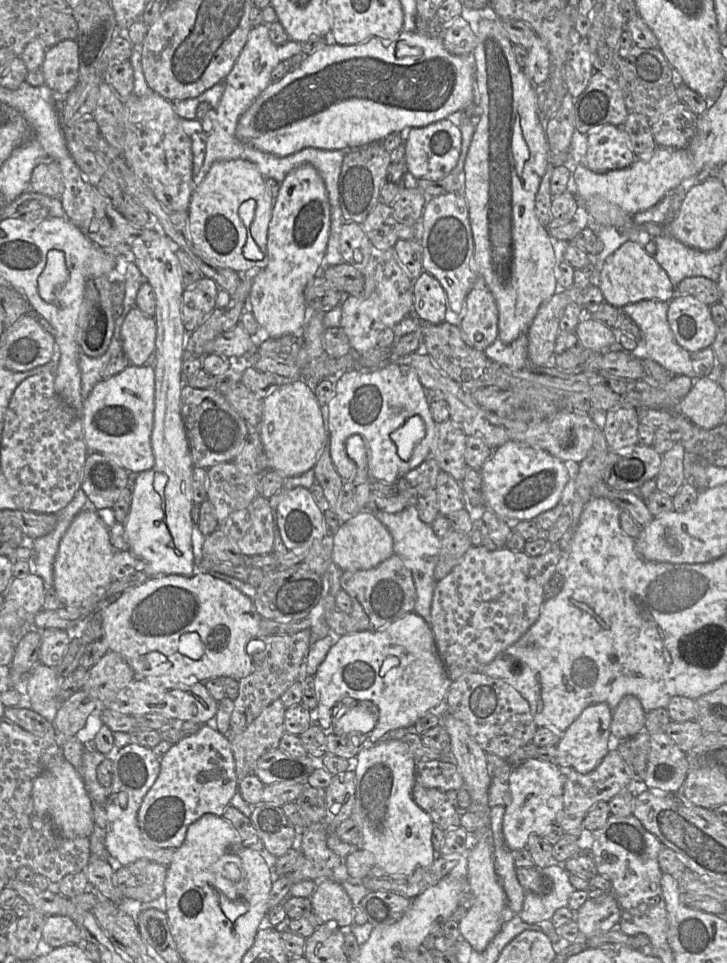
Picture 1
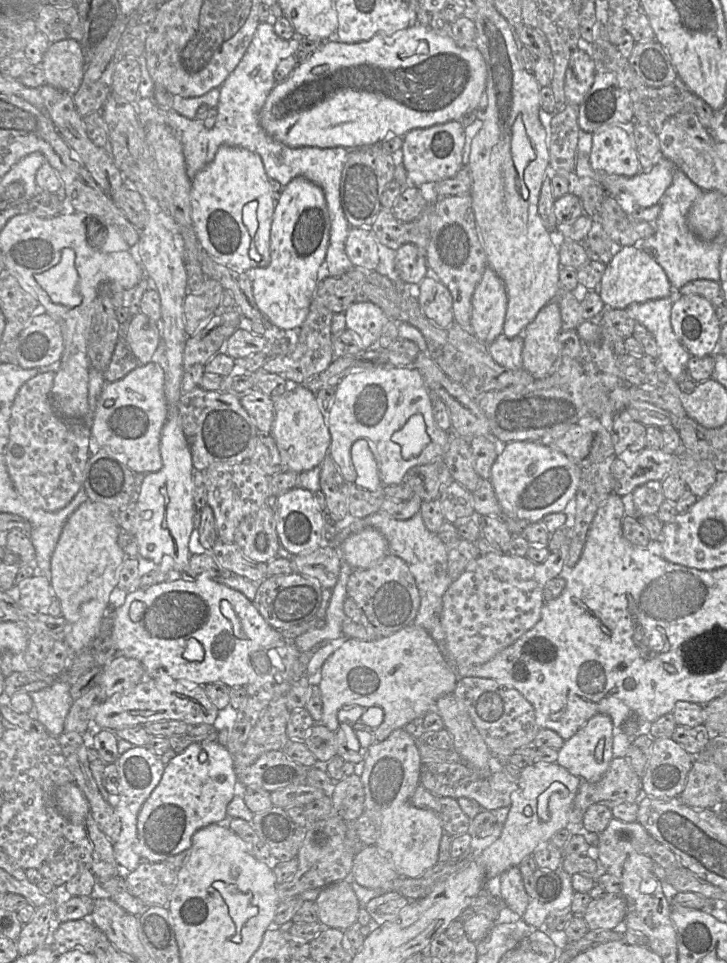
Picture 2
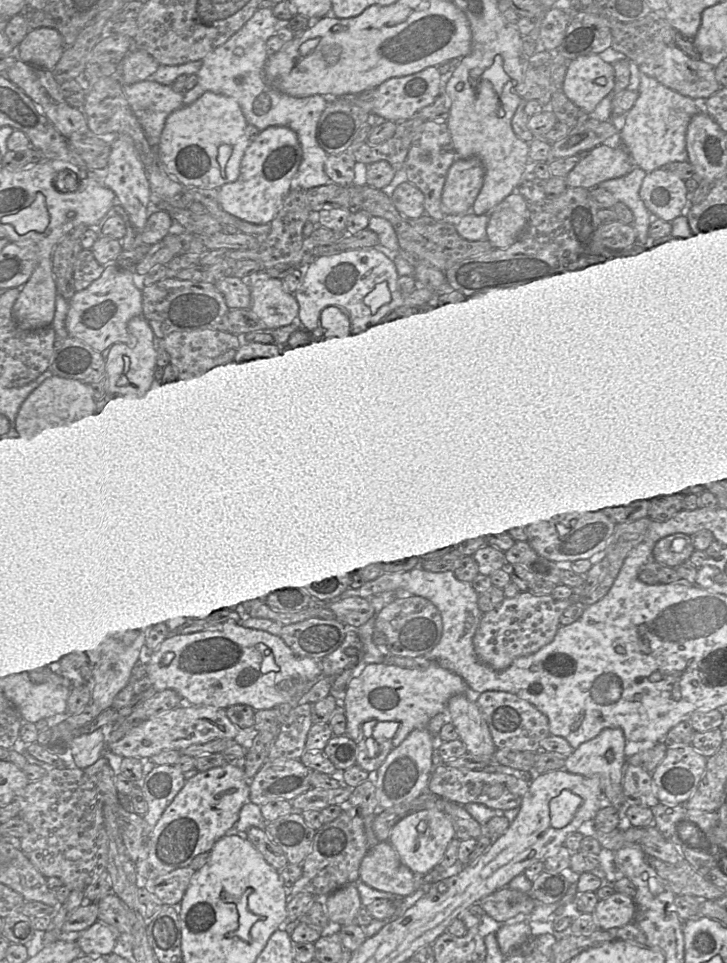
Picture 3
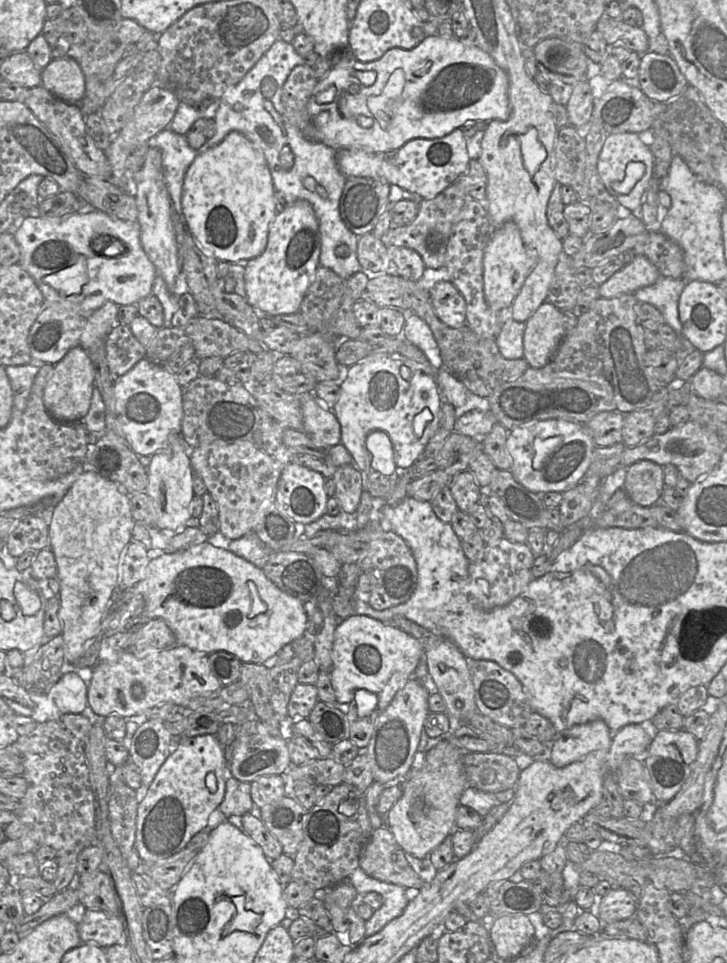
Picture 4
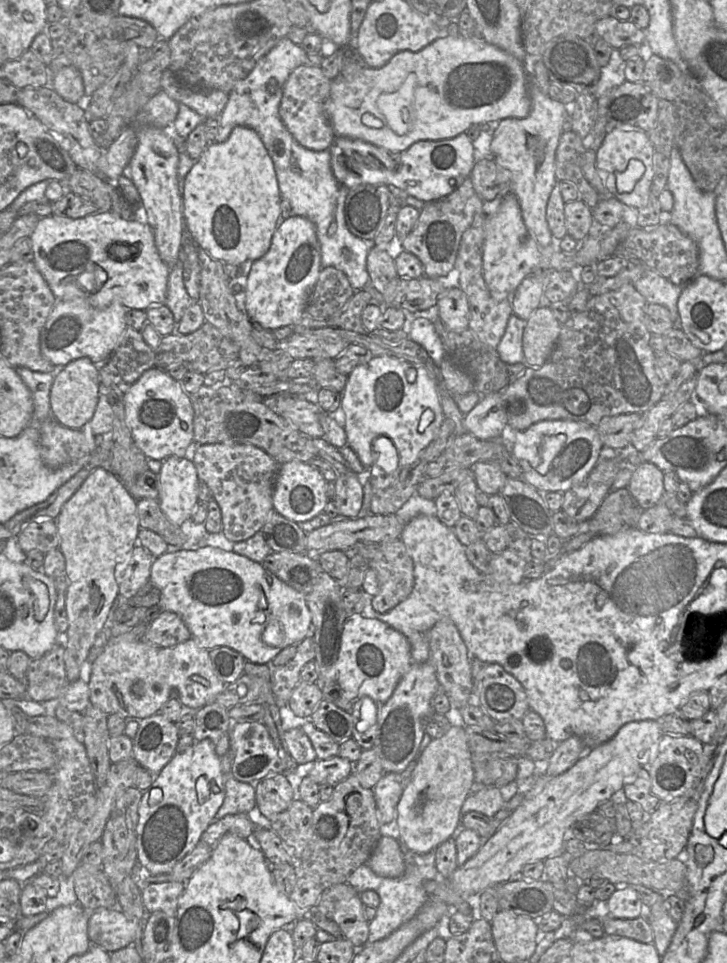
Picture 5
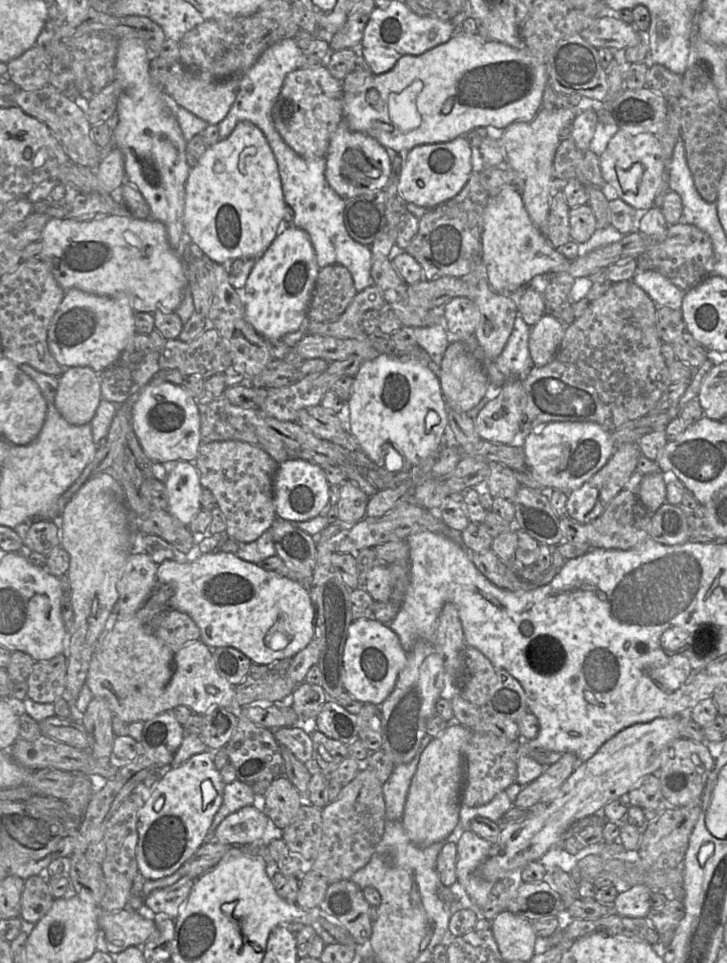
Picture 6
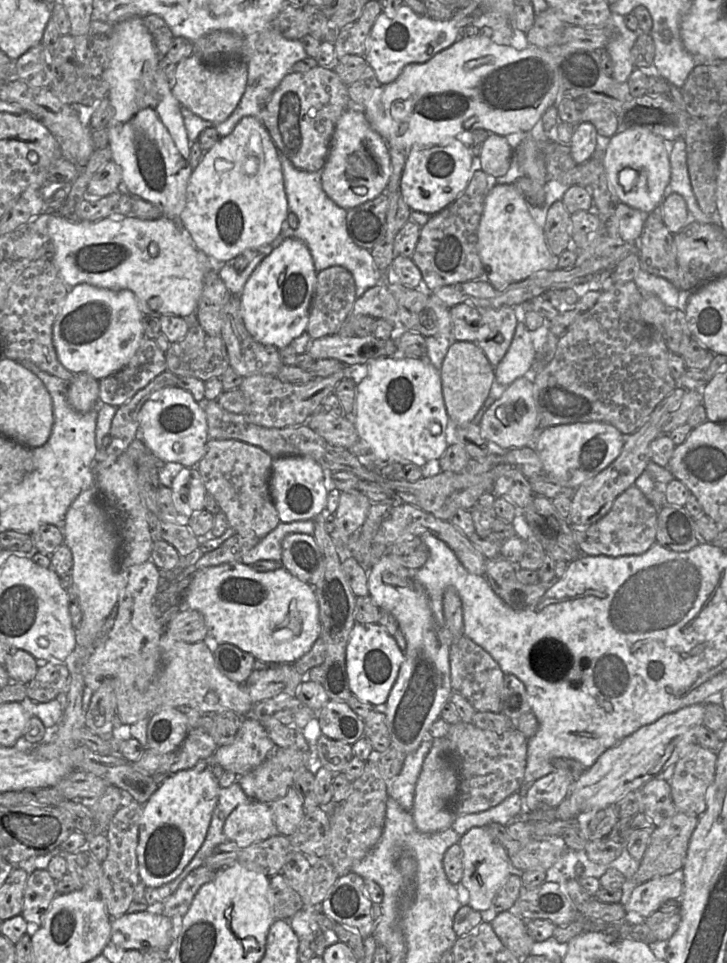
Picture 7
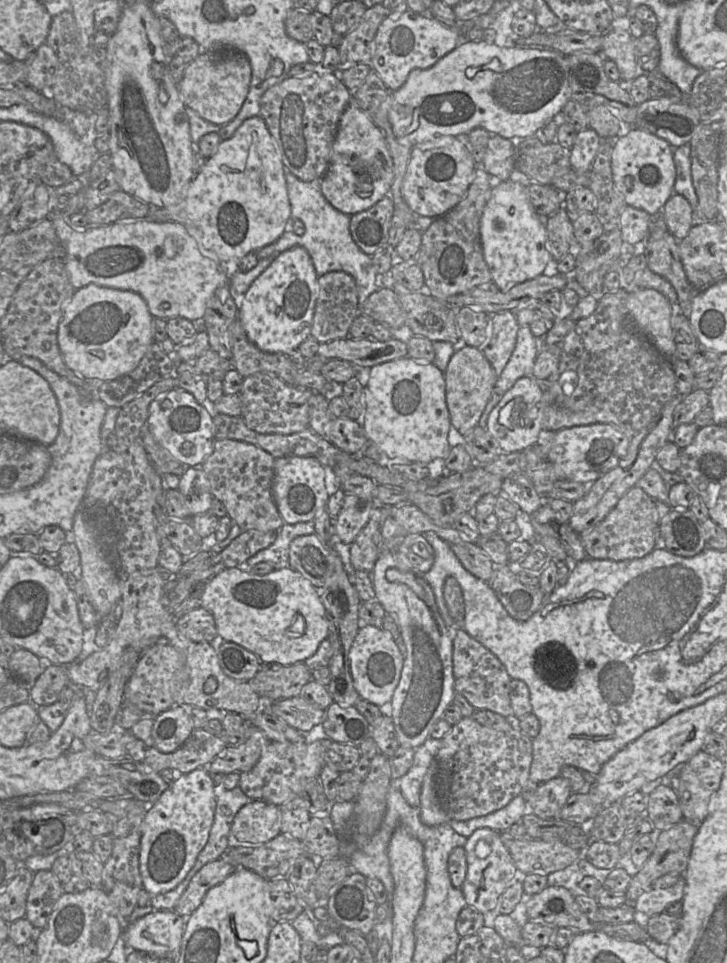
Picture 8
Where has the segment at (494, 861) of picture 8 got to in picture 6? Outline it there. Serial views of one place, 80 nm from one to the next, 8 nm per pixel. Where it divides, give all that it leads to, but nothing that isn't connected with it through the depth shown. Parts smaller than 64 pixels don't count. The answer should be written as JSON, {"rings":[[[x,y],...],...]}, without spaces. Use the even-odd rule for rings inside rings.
{"rings":[[[475,832],[462,833],[457,847],[457,880],[464,887],[471,900],[482,908],[494,883],[482,879],[479,869],[485,860],[493,854],[494,844],[483,839]]]}

